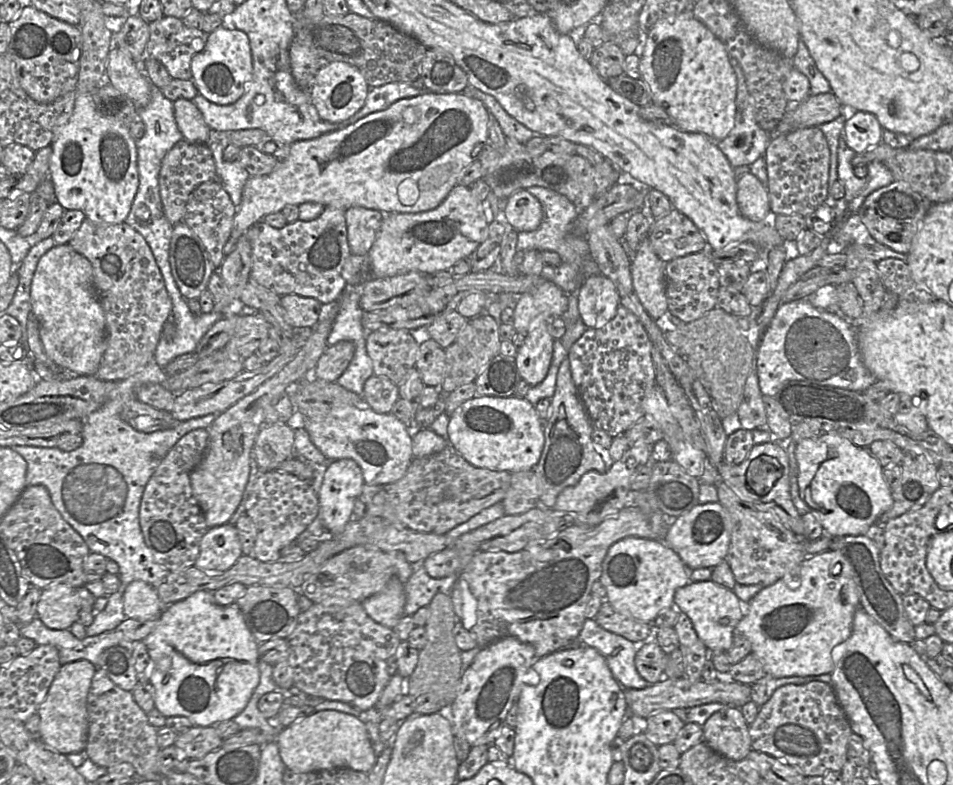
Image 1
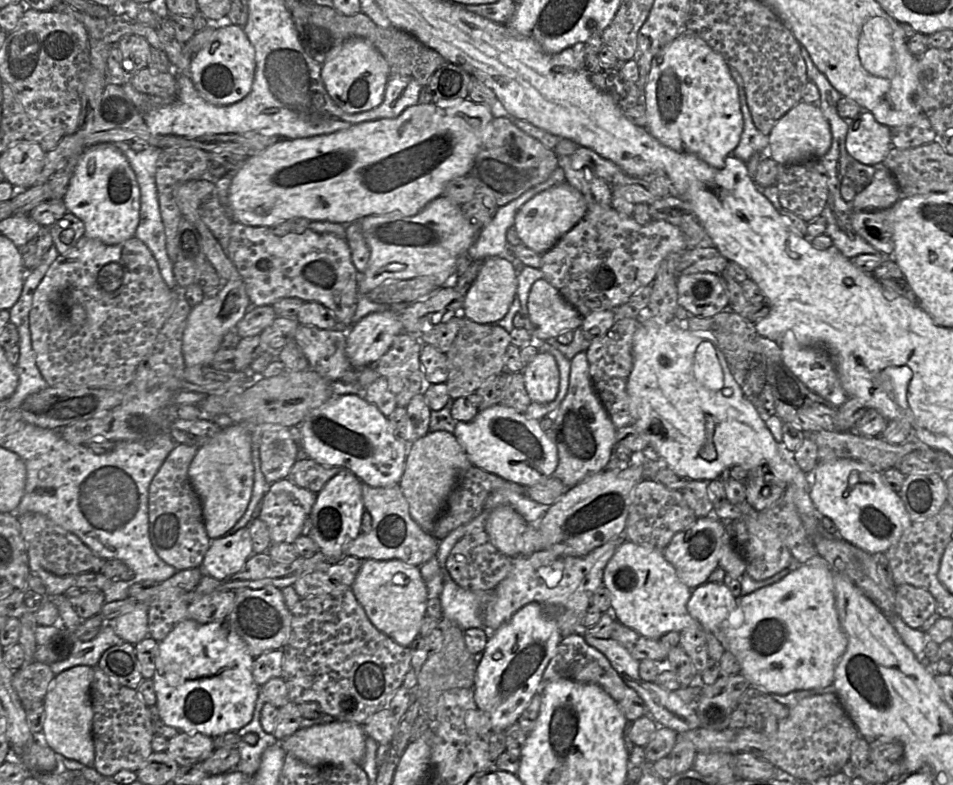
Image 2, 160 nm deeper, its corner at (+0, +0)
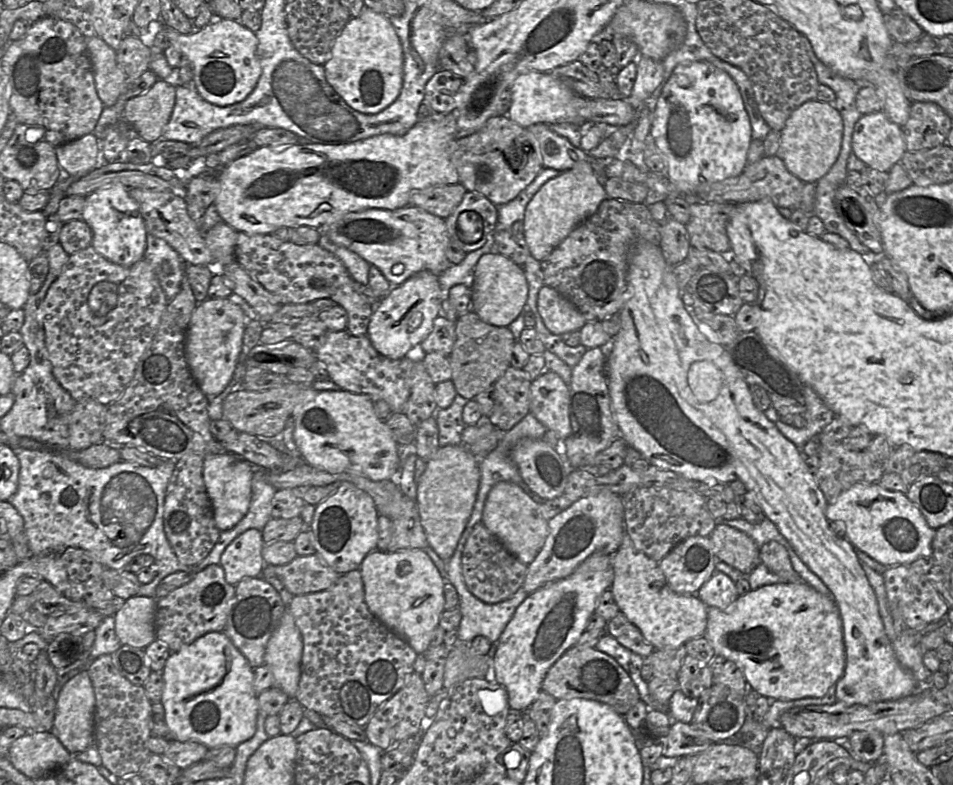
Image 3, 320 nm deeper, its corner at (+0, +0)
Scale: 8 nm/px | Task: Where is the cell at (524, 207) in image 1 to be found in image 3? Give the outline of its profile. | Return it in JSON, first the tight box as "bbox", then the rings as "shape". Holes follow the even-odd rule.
{"bbox":[523,157,608,262],"shape":[[[589,157],[589,162],[580,162],[578,163],[575,167],[573,167],[570,170],[567,170],[565,172],[561,172],[559,176],[550,179],[547,181],[539,190],[538,192],[534,195],[532,200],[528,203],[526,209],[525,209],[525,215],[523,219],[523,224],[524,224],[524,238],[526,240],[526,243],[528,245],[528,248],[530,250],[531,256],[538,260],[539,262],[542,262],[545,260],[551,253],[552,251],[583,221],[588,219],[590,216],[596,213],[598,210],[600,204],[602,201],[604,201],[606,198],[608,198],[604,186],[598,181],[597,174],[595,173],[592,164],[590,163],[590,157]]]}

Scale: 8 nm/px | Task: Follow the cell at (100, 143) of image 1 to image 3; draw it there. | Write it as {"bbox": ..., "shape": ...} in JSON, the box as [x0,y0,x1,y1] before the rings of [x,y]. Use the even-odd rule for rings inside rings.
{"bbox":[83,184,147,267],"shape":[[[107,184],[85,197],[83,220],[92,231],[92,246],[109,261],[130,267],[145,257],[147,228],[139,205],[122,184]]]}

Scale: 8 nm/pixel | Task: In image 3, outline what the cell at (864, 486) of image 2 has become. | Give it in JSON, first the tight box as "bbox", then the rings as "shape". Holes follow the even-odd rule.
{"bbox":[826,483,935,567],"shape":[[[856,483],[842,492],[834,504],[827,504],[826,518],[840,521],[845,526],[845,539],[853,547],[868,555],[886,567],[908,565],[918,558],[927,556],[931,552],[931,544],[935,530],[930,528],[919,509],[901,492],[888,491],[877,483]]]}

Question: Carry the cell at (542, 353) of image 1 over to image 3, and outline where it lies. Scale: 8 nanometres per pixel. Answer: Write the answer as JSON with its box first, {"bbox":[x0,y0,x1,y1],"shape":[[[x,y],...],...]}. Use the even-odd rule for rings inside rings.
{"bbox":[529,370,571,441],"shape":[[[545,370],[531,381],[529,412],[561,441],[571,433],[569,404],[569,387],[556,373]]]}

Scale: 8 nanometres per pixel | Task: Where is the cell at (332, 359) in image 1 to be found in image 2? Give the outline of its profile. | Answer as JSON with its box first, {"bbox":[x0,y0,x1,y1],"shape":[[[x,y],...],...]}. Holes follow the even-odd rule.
{"bbox":[346,310,403,367],"shape":[[[391,310],[373,312],[353,324],[347,331],[346,356],[356,367],[374,364],[389,350],[394,338],[403,333],[399,313]]]}

